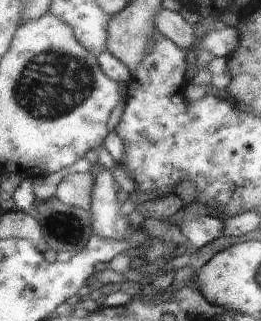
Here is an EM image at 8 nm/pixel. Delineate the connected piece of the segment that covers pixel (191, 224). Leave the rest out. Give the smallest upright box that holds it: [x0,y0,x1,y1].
[182,214,225,251]

